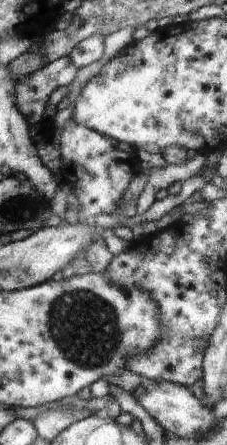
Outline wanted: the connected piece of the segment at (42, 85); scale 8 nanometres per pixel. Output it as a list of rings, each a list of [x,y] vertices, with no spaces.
[[[68,56],[43,66],[16,83],[16,103],[23,117],[32,127],[41,124],[47,115],[47,107],[52,92],[69,85],[76,77],[78,67]]]

